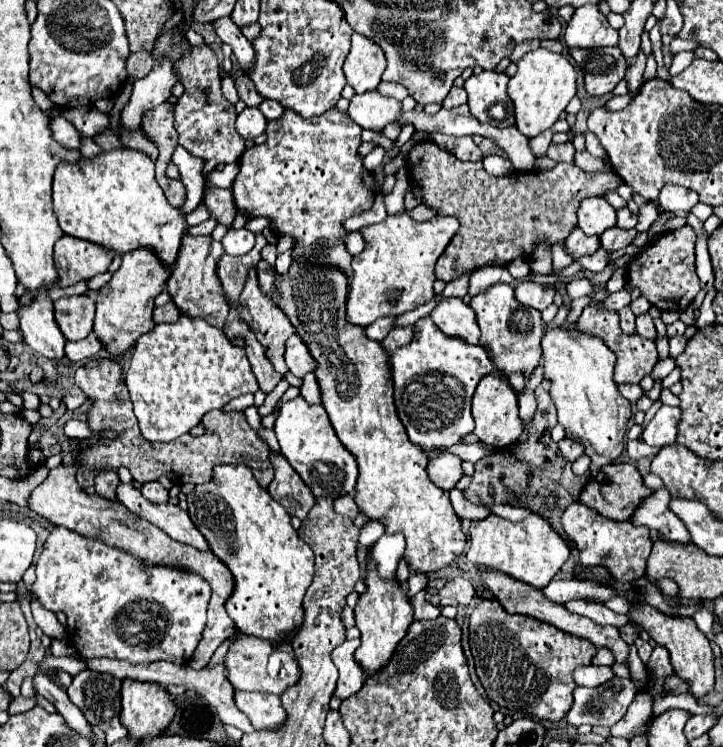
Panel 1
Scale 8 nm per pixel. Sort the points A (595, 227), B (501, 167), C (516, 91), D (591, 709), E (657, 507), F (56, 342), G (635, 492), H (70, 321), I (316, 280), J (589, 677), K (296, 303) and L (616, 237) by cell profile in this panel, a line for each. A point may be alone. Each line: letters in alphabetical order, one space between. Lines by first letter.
A
B
C
D
E
F
G
H
I K
J
L

